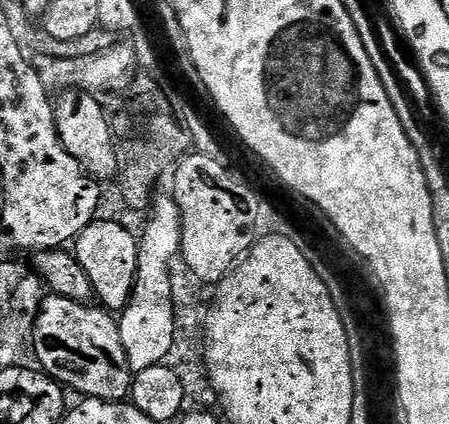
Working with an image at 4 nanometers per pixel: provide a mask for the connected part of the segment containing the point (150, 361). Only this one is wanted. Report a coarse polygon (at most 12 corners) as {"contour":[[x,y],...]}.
{"contour":[[157,197],[139,239],[136,282],[119,315],[133,372],[176,343],[172,262],[180,209]]}

